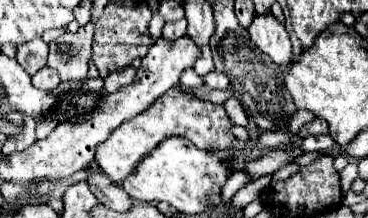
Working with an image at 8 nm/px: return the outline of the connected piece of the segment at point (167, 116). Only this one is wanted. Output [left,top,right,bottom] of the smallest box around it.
[95,85,235,183]

